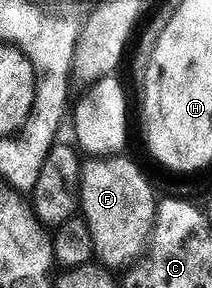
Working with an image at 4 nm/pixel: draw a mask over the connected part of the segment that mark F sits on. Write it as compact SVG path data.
M118 155L93 159L81 170L79 213L89 229L92 256L109 271L128 270L145 256L159 204L158 198L153 198L153 189L144 171L127 158Z

